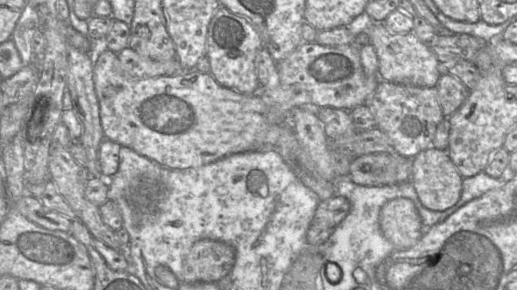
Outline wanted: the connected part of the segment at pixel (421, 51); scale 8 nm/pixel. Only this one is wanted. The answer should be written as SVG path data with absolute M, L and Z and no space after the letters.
M373 23L362 32L370 38L378 59L378 78L382 81L413 85L419 87L435 87L442 75L442 66L430 46L420 41L413 33L392 33L383 23Z

